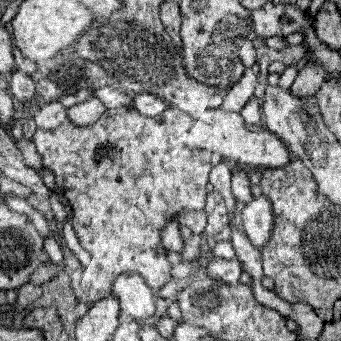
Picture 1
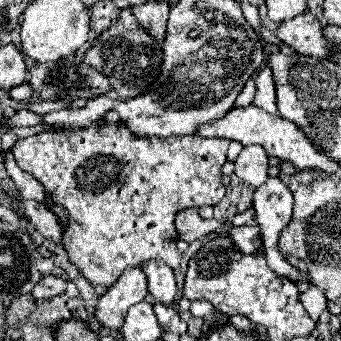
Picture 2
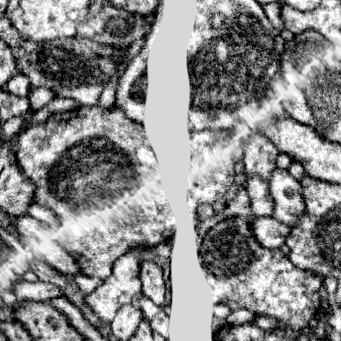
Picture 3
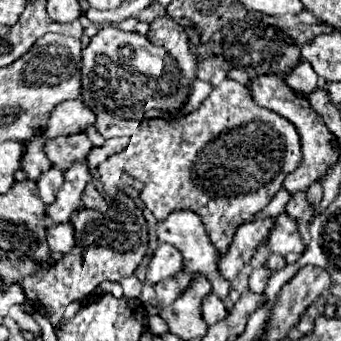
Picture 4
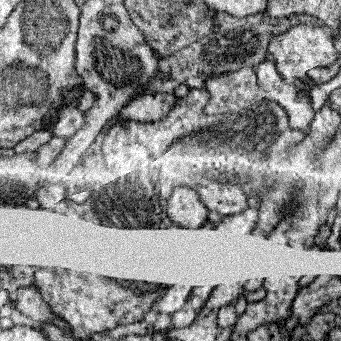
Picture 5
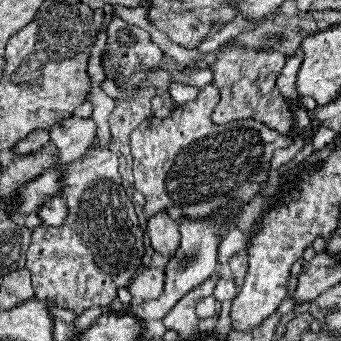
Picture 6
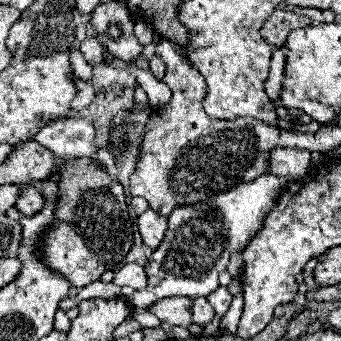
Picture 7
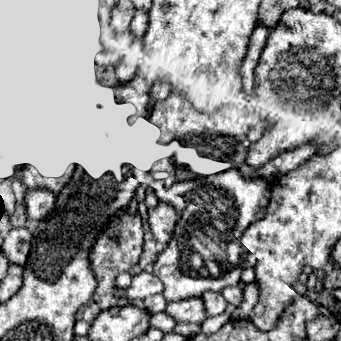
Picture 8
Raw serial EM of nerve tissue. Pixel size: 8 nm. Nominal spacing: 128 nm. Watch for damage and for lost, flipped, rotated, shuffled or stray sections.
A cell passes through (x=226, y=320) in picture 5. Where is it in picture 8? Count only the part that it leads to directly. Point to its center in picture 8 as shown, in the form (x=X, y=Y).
(x=215, y=303)

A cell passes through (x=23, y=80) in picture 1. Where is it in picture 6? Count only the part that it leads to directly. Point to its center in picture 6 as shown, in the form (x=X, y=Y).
(x=286, y=80)

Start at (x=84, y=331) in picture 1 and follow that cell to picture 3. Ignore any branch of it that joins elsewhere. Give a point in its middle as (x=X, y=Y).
(x=117, y=291)

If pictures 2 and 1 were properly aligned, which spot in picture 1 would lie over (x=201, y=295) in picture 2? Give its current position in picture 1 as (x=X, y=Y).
(x=199, y=319)

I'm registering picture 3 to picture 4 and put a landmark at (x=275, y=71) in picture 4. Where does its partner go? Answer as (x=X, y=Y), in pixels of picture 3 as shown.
(x=53, y=78)

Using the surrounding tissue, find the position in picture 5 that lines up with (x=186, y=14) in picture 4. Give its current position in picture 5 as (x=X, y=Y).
(x=166, y=25)

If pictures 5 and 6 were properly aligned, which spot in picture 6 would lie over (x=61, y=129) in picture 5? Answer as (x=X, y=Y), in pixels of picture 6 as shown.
(x=78, y=124)

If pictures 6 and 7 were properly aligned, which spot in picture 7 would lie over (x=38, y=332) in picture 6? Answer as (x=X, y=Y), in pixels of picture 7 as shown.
(x=36, y=323)

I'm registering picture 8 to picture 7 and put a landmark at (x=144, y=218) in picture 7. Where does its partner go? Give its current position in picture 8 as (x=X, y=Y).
(x=160, y=222)

